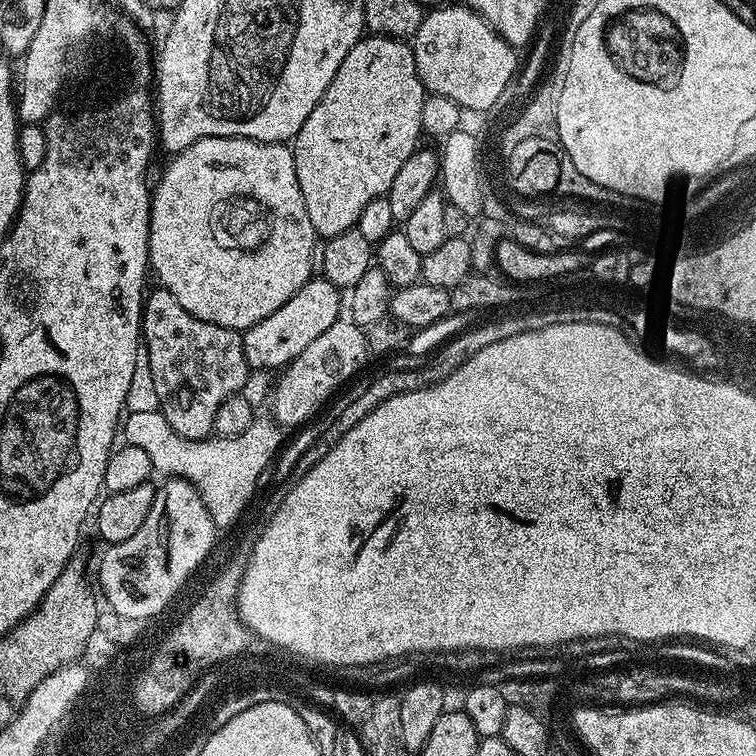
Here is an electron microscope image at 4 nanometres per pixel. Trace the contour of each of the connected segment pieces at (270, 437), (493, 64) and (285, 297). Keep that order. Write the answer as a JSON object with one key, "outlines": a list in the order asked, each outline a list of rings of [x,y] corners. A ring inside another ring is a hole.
{"outlines":[[[[140,408],[137,412],[130,412],[122,420],[123,443],[146,450],[153,469],[159,475],[161,472],[161,477],[186,480],[194,485],[200,491],[210,518],[220,530],[231,529],[241,519],[239,516],[256,492],[260,475],[269,471],[282,448],[282,429],[271,418],[256,418],[244,433],[236,437],[216,434],[207,440],[191,440],[178,435],[158,410],[152,409],[151,412],[148,408]]],[[[462,2],[448,4],[445,8],[436,8],[433,12],[432,9],[425,11],[422,26],[418,26],[410,43],[414,54],[414,66],[418,66],[418,78],[425,93],[450,98],[450,102],[454,102],[462,110],[468,111],[469,108],[472,112],[491,113],[492,100],[500,95],[505,80],[518,72],[517,49],[507,44],[477,12],[470,10]]],[[[203,136],[198,142],[194,142],[186,150],[175,153],[172,160],[164,168],[160,181],[155,181],[152,192],[152,213],[150,214],[150,226],[148,227],[148,262],[154,276],[159,283],[174,298],[178,298],[179,304],[194,318],[202,318],[202,322],[210,322],[214,326],[226,326],[243,330],[254,326],[254,322],[262,322],[262,318],[274,314],[282,302],[290,302],[302,286],[313,279],[312,259],[318,256],[318,237],[314,226],[310,226],[310,214],[306,214],[306,202],[302,202],[302,190],[298,190],[298,174],[294,170],[294,158],[291,147],[287,143],[267,144],[257,140],[247,140],[241,136]]]]}

